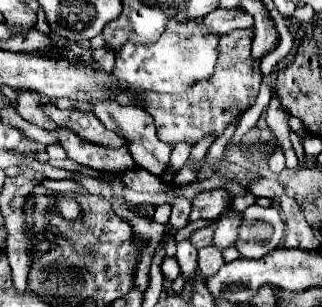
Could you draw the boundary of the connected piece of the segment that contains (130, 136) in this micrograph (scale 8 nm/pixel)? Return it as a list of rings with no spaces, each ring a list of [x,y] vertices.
[[[100,101],[100,105],[92,105],[92,113],[106,125],[106,129],[114,131],[116,135],[124,137],[124,141],[128,141],[128,149],[142,169],[154,175],[162,175],[170,167],[172,145],[162,143],[158,139],[152,117],[140,105],[112,105],[112,101]]]

